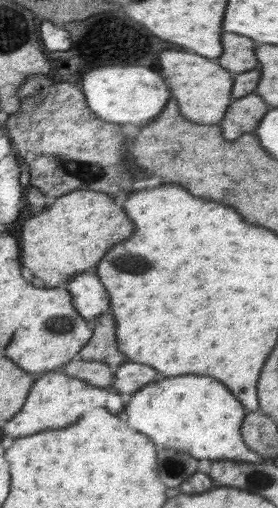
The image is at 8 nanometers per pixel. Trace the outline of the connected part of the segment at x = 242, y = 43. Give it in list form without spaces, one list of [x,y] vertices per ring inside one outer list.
[[[237,33],[223,35],[223,55],[219,57],[219,65],[223,69],[239,75],[243,71],[251,71],[257,67],[255,61],[255,41]]]

